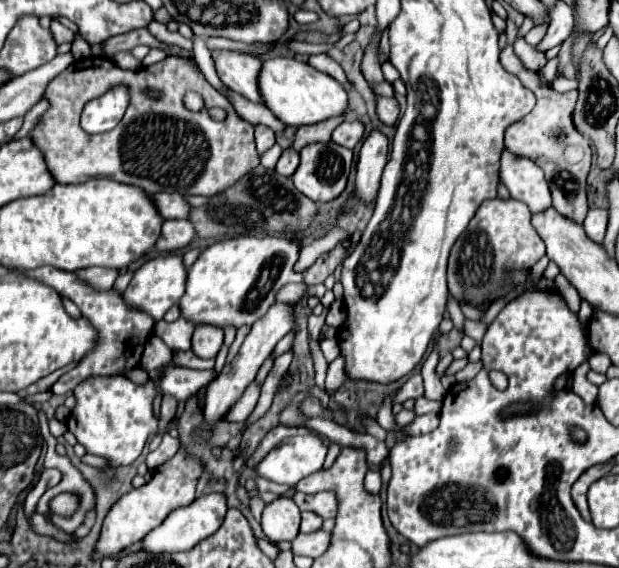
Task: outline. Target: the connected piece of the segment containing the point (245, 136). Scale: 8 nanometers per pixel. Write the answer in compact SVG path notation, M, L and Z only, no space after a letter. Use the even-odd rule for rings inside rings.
M107 57L79 59L47 85L43 99L49 101L49 109L39 117L39 123L31 131L31 139L39 147L53 179L63 185L105 177L139 187L145 193L177 191L181 195L209 197L217 195L217 191L225 191L225 187L231 187L245 171L259 165L253 127L237 117L229 101L205 81L199 69L179 57L167 57L139 71L123 71ZM115 85L125 85L129 91L125 117L111 131L99 135L85 133L79 125L85 103L101 97ZM145 87L161 91L163 97L145 97ZM187 91L201 93L207 109L221 107L227 117L215 121L207 111L187 111L183 107L183 95Z

